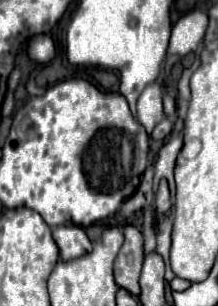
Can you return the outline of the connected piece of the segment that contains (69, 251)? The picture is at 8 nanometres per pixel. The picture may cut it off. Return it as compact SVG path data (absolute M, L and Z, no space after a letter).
M61 225L53 229L53 239L59 247L61 259L77 259L81 255L87 255L91 251L91 241L85 235L85 231L77 225Z

